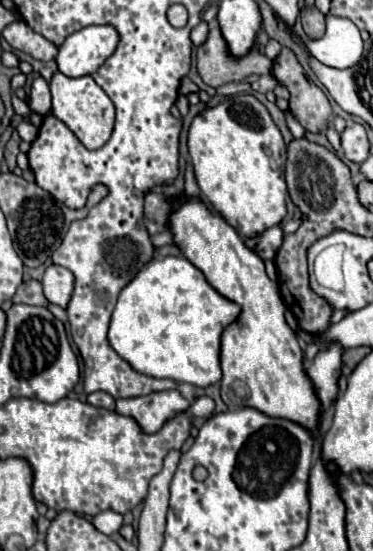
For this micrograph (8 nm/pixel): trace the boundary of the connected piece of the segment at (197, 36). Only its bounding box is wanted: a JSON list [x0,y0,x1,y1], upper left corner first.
[191,20,207,46]

